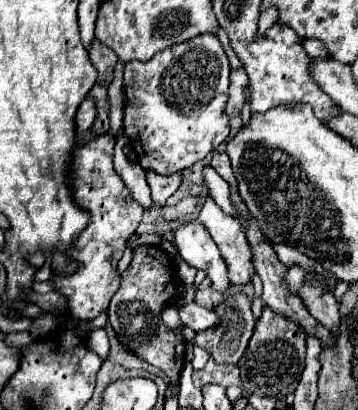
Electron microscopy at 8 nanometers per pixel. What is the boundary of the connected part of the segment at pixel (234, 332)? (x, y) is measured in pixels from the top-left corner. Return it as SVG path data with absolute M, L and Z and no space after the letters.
M245 293L231 295L215 311L221 317L221 327L199 331L195 345L207 349L216 363L237 363L255 327L251 301Z

